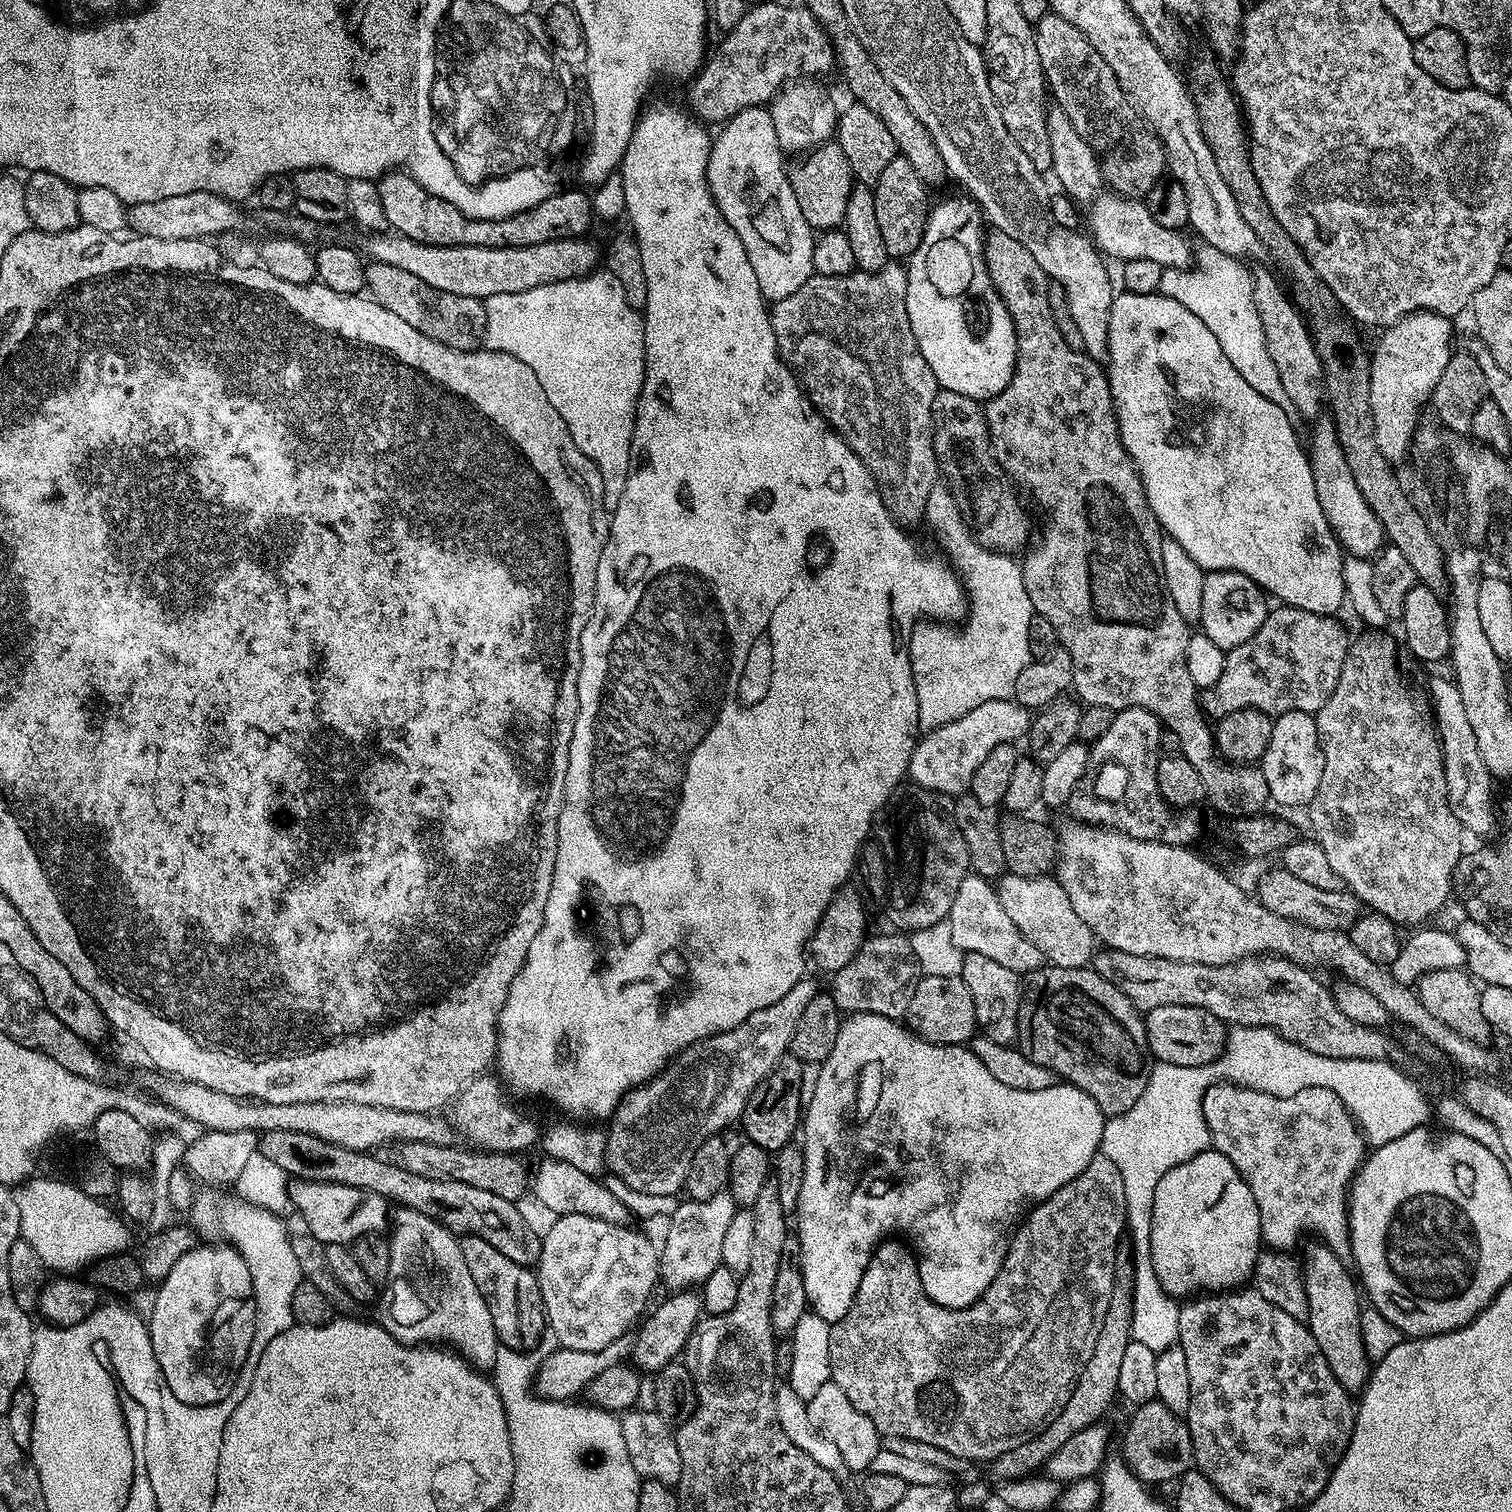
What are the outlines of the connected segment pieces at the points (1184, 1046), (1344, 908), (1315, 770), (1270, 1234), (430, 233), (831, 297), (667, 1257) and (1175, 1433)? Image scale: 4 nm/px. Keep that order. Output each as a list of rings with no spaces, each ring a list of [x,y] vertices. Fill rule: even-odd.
[[[1154,1006],[1147,1009],[1144,1029],[1153,1057],[1162,1064],[1187,1068],[1213,1064],[1228,1043],[1229,1029],[1225,1021],[1198,1006]]]
[[[1283,866],[1272,868],[1256,884],[1255,899],[1259,900],[1266,910],[1278,914],[1287,920],[1297,920],[1308,928],[1321,928],[1343,932],[1351,928],[1352,923],[1362,915],[1362,905],[1354,893],[1347,890],[1318,890],[1318,886],[1310,886],[1302,882],[1302,878],[1294,878]]]
[[[1287,712],[1275,717],[1272,721],[1270,746],[1266,746],[1262,761],[1262,770],[1266,774],[1266,786],[1270,786],[1270,797],[1284,808],[1300,808],[1312,803],[1314,794],[1318,790],[1318,782],[1322,782],[1322,750],[1316,729],[1316,718],[1311,712]]]
[[[1232,1082],[1211,1085],[1204,1093],[1204,1117],[1212,1135],[1212,1148],[1234,1162],[1242,1174],[1254,1202],[1258,1202],[1260,1239],[1269,1249],[1292,1250],[1304,1232],[1313,1232],[1342,1258],[1349,1255],[1348,1197],[1356,1172],[1364,1163],[1366,1141],[1363,1131],[1334,1090],[1311,1088],[1290,1098],[1274,1098],[1257,1088],[1245,1088]]]
[[[397,170],[388,172],[380,177],[380,197],[382,198],[382,208],[386,210],[388,228],[393,233],[410,238],[419,244],[429,244],[430,246],[482,246],[483,248],[517,248],[518,246],[538,246],[538,242],[554,242],[555,240],[578,239],[585,235],[587,228],[594,223],[592,209],[592,196],[587,192],[564,192],[557,190],[551,196],[547,196],[538,206],[530,206],[530,210],[522,210],[510,218],[501,220],[475,220],[469,216],[464,216],[458,206],[450,206],[450,202],[442,202],[442,198],[434,198],[414,178],[409,172]]]
[[[889,262],[876,272],[861,272],[853,270],[847,276],[818,276],[813,274],[790,298],[782,298],[771,305],[770,315],[772,329],[776,345],[780,351],[780,357],[791,368],[792,373],[804,389],[804,395],[812,401],[812,405],[818,409],[829,428],[832,428],[843,440],[848,443],[850,450],[862,458],[862,462],[870,470],[870,474],[876,479],[878,490],[882,494],[882,502],[886,510],[896,519],[901,526],[916,524],[925,519],[928,511],[927,499],[930,498],[930,490],[938,483],[938,465],[934,446],[932,445],[932,411],[934,410],[934,398],[938,391],[938,385],[934,378],[934,370],[922,358],[922,350],[918,350],[918,342],[914,338],[914,330],[910,330],[910,314],[906,314],[906,286],[908,285],[908,269],[903,263]]]
[[[725,1190],[705,1200],[685,1199],[680,1202],[667,1221],[668,1233],[664,1236],[664,1248],[659,1249],[659,1283],[668,1290],[692,1290],[703,1285],[716,1268],[721,1267],[722,1237],[730,1227],[730,1218],[738,1210],[734,1198]]]
[[[1147,1400],[1135,1409],[1132,1421],[1124,1432],[1122,1459],[1139,1480],[1149,1486],[1179,1481],[1193,1467],[1194,1446],[1190,1438],[1187,1419],[1181,1413],[1170,1410],[1160,1401]]]

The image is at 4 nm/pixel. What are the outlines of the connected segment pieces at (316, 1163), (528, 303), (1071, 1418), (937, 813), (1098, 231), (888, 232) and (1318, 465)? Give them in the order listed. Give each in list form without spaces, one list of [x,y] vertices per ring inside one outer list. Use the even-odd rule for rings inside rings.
[[[270,1130],[259,1133],[258,1156],[265,1165],[273,1169],[280,1169],[289,1177],[297,1181],[314,1180],[327,1184],[345,1184],[346,1186],[358,1186],[362,1190],[370,1190],[374,1194],[382,1194],[389,1201],[395,1202],[405,1208],[413,1208],[430,1218],[434,1218],[446,1230],[455,1232],[457,1237],[477,1236],[482,1238],[498,1254],[506,1254],[510,1262],[518,1262],[523,1268],[532,1268],[539,1265],[542,1254],[542,1236],[532,1229],[532,1224],[520,1213],[520,1204],[515,1200],[498,1198],[498,1194],[490,1194],[490,1190],[482,1190],[478,1186],[470,1186],[466,1182],[450,1182],[438,1178],[422,1178],[422,1174],[410,1174],[408,1170],[402,1170],[395,1162],[388,1164],[379,1160],[372,1152],[355,1152],[346,1150],[342,1146],[334,1146],[334,1142],[326,1142],[322,1138],[314,1138],[314,1134],[302,1134],[298,1130]]]
[[[593,270],[587,274],[578,275],[571,280],[559,280],[546,286],[538,286],[534,290],[522,290],[518,294],[494,294],[484,300],[486,310],[486,330],[484,335],[491,351],[510,354],[513,360],[526,362],[532,371],[532,376],[538,378],[540,391],[546,394],[549,405],[562,418],[566,431],[571,435],[575,446],[581,450],[585,457],[598,466],[601,476],[602,490],[604,491],[604,507],[611,510],[618,506],[618,498],[622,498],[622,490],[626,486],[628,467],[630,466],[630,442],[632,431],[636,425],[636,404],[640,401],[640,391],[644,385],[644,318],[643,315],[630,302],[626,302],[626,290],[622,290],[622,282],[614,278],[614,274],[607,270]]]
[[[1121,1241],[1115,1252],[1114,1288],[1111,1291],[1110,1304],[1106,1310],[1106,1317],[1102,1322],[1102,1329],[1094,1344],[1094,1353],[1079,1375],[1079,1381],[1071,1392],[1069,1402],[1063,1407],[1058,1416],[1042,1432],[1030,1440],[1022,1442],[1013,1450],[1008,1450],[991,1463],[992,1476],[995,1483],[1001,1484],[1011,1480],[1027,1477],[1047,1465],[1049,1458],[1066,1446],[1067,1442],[1082,1430],[1099,1423],[1102,1416],[1109,1410],[1114,1398],[1117,1399],[1119,1371],[1122,1370],[1123,1355],[1132,1339],[1133,1322],[1133,1288],[1136,1277],[1135,1251],[1129,1241]]]
[[[904,782],[894,790],[894,794],[874,821],[874,840],[884,852],[890,877],[886,897],[888,920],[896,927],[893,929],[901,933],[911,934],[947,920],[954,906],[954,894],[958,894],[962,878],[969,875],[966,838],[962,838],[962,830],[958,830],[958,822],[952,809],[953,803],[951,796],[919,788],[917,784],[911,782]]]
[[[1108,190],[1093,200],[1087,211],[1086,224],[1092,227],[1091,239],[1105,257],[1113,256],[1117,262],[1150,258],[1150,262],[1173,268],[1188,268],[1193,263],[1194,244],[1184,237],[1183,231],[1154,222],[1154,214],[1150,214],[1143,199],[1117,196],[1115,192]]]
[[[897,154],[886,170],[876,180],[874,194],[874,215],[878,218],[878,226],[882,230],[882,242],[886,242],[886,250],[892,258],[911,258],[918,250],[928,225],[930,211],[929,189],[924,180],[918,178],[918,170],[910,166],[905,156]]]
[[[1331,423],[1317,428],[1310,444],[1312,473],[1318,490],[1318,502],[1322,502],[1322,510],[1326,514],[1329,526],[1335,533],[1341,547],[1348,556],[1372,558],[1385,547],[1384,527],[1374,514],[1371,505],[1366,502],[1362,490],[1355,482],[1355,476],[1340,448],[1335,427]]]

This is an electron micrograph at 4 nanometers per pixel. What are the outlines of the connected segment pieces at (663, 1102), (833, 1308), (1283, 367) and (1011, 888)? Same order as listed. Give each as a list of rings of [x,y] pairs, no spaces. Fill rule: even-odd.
[[[801,978],[797,984],[790,986],[790,990],[786,990],[786,994],[782,994],[782,998],[778,998],[778,1002],[750,1014],[746,1022],[683,1048],[657,1076],[628,1093],[612,1113],[612,1125],[606,1128],[607,1167],[610,1172],[620,1176],[626,1186],[634,1190],[645,1194],[676,1196],[686,1182],[694,1150],[698,1150],[706,1138],[721,1135],[727,1124],[735,1120],[737,1123],[743,1117],[750,1094],[754,1094],[754,1090],[774,1070],[776,1063],[791,1049],[794,1026],[798,1026],[799,1016],[806,1011],[810,998],[814,998],[818,991],[818,985],[808,979]]]
[[[886,1017],[883,1020],[860,1020],[860,1024],[856,1024],[856,1044],[852,1044],[852,1060],[840,1060],[840,1072],[832,1072],[832,1092],[820,1092],[820,1096],[828,1096],[832,1104],[828,1104],[828,1108],[820,1104],[820,1112],[824,1112],[824,1116],[820,1116],[820,1132],[816,1132],[816,1140],[812,1140],[812,1144],[802,1144],[805,1173],[794,1211],[794,1235],[800,1239],[800,1265],[811,1311],[829,1322],[841,1320],[846,1310],[850,1310],[854,1294],[858,1294],[862,1274],[876,1251],[877,1244],[896,1234],[892,1232],[901,1232],[912,1239],[911,1247],[916,1257],[916,1268],[920,1271],[920,1281],[926,1294],[934,1302],[938,1302],[938,1306],[965,1308],[980,1299],[990,1282],[994,1282],[1006,1258],[1013,1229],[1036,1205],[1050,1198],[1050,1194],[1062,1190],[1066,1182],[1078,1178],[1078,1174],[1082,1174],[1082,1170],[1086,1170],[1089,1162],[1098,1155],[1106,1119],[1098,1102],[1094,1102],[1090,1094],[1078,1090],[1072,1084],[1057,1082],[1046,1090],[1014,1090],[1010,1086],[1002,1086],[1002,1082],[998,1082],[998,1078],[994,1078],[994,1074],[990,1074],[990,1070],[982,1066],[982,1062],[969,1047],[932,1044],[917,1036],[900,1020]]]
[[[1264,268],[1255,269],[1252,281],[1254,306],[1258,309],[1266,348],[1278,369],[1288,404],[1294,410],[1296,408],[1302,417],[1314,420],[1321,414],[1322,406],[1324,407],[1326,402],[1324,368],[1321,366],[1320,356],[1315,352],[1315,341],[1303,315],[1297,305],[1285,296],[1279,283],[1281,284],[1281,281],[1274,272],[1272,274]]]
[[[1005,874],[999,877],[995,885],[998,898],[1002,902],[1002,910],[1018,926],[1018,930],[1038,950],[1042,950],[1045,961],[1058,968],[1083,968],[1091,961],[1098,941],[1092,935],[1090,926],[1074,914],[1074,906],[1070,906],[1070,898],[1056,878],[1047,876],[1013,876]]]

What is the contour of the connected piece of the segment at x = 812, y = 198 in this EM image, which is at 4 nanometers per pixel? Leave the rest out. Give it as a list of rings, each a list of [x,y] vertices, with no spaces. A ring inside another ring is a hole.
[[[829,142],[811,149],[803,160],[804,164],[789,171],[788,180],[792,184],[794,198],[798,198],[798,206],[802,206],[806,222],[813,230],[839,229],[846,218],[846,202],[850,202],[854,183],[846,154],[842,154],[839,144]]]

